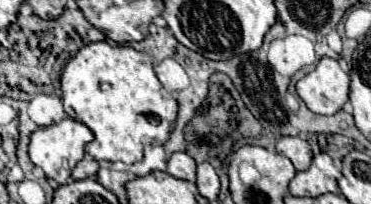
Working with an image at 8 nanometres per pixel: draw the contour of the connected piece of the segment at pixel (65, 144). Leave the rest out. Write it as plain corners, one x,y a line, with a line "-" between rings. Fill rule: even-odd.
64,119
56,125
38,129
32,133
32,141
30,141
30,161
40,167
46,177
54,179
58,185
64,185
70,181
70,173
76,167
76,163
84,157
84,145
90,143
94,139
92,131
78,121
72,119

